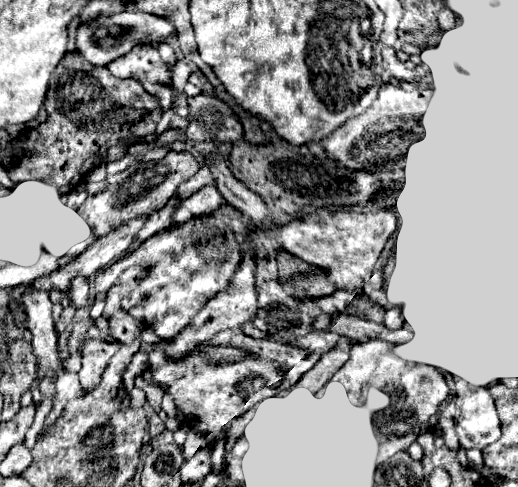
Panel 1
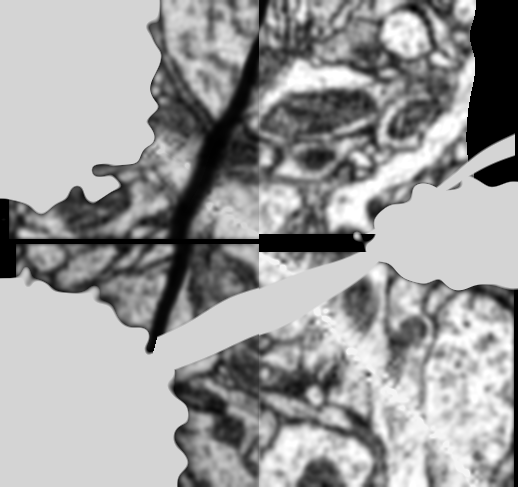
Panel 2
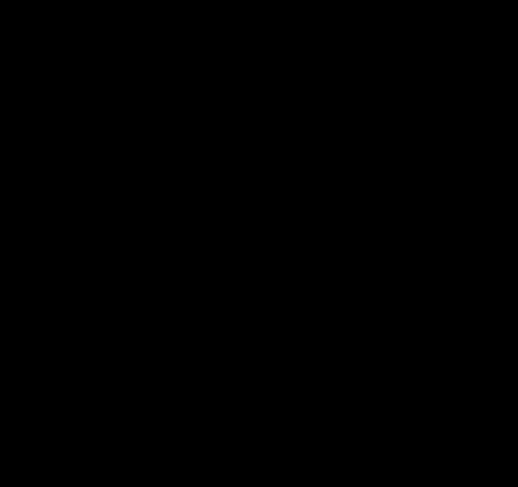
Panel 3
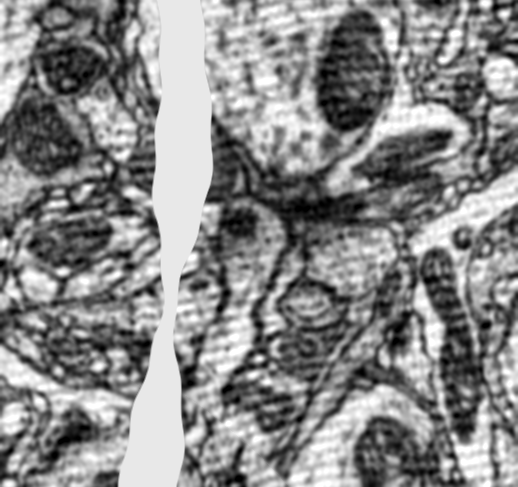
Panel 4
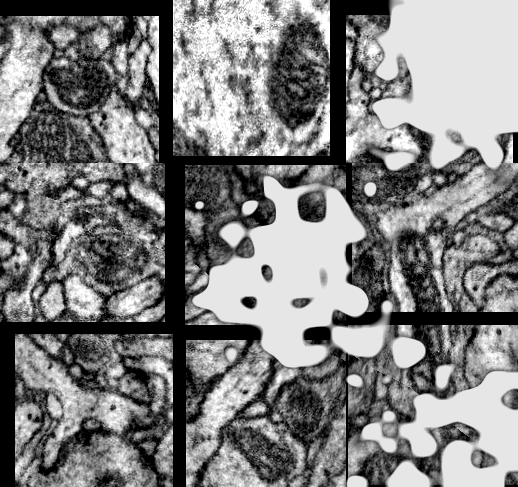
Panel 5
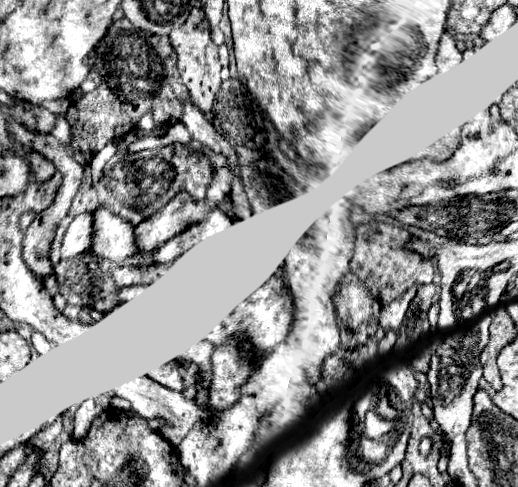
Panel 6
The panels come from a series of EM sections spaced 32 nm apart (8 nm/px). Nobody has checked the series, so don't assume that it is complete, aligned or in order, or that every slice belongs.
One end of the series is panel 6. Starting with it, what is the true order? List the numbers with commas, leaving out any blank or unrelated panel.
6, 5, 4, 2, 1

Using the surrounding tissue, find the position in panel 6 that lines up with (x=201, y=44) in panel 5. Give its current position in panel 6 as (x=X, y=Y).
(x=273, y=0)

